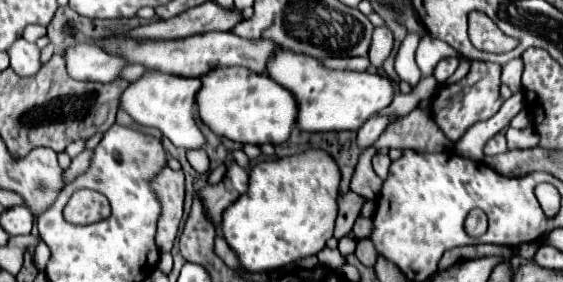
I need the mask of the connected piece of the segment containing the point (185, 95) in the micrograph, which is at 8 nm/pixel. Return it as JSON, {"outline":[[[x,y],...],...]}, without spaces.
{"outline":[[[146,70],[146,74],[142,74],[122,92],[120,110],[130,114],[136,122],[144,126],[158,128],[174,146],[182,146],[186,150],[202,148],[206,140],[194,120],[194,102],[198,88],[200,88],[198,78],[182,78],[158,70]]]}

